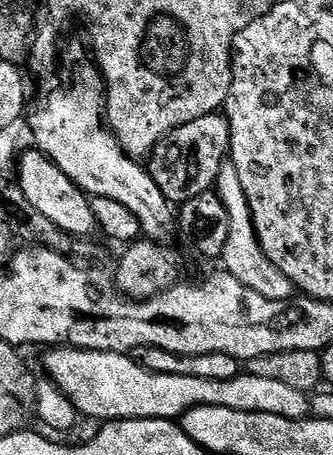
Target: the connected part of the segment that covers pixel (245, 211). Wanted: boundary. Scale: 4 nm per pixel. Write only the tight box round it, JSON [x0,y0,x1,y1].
[214,162,294,300]

